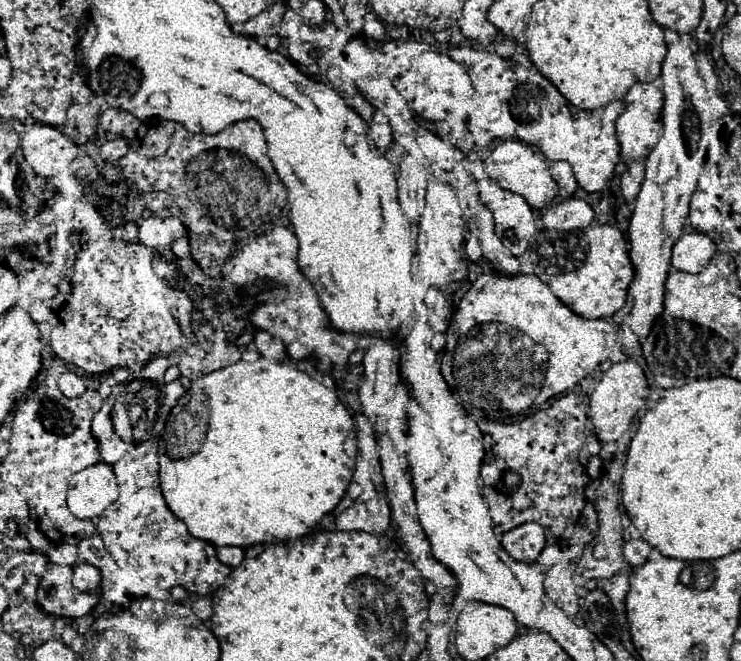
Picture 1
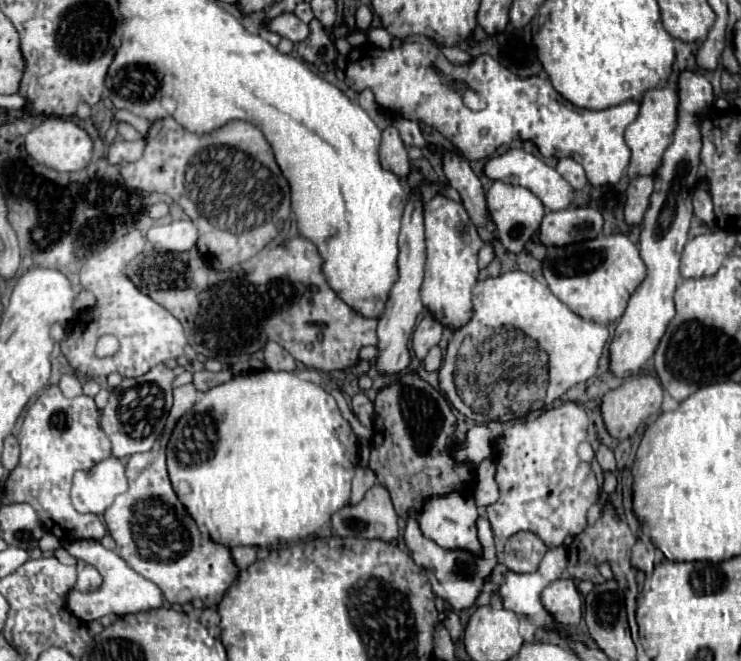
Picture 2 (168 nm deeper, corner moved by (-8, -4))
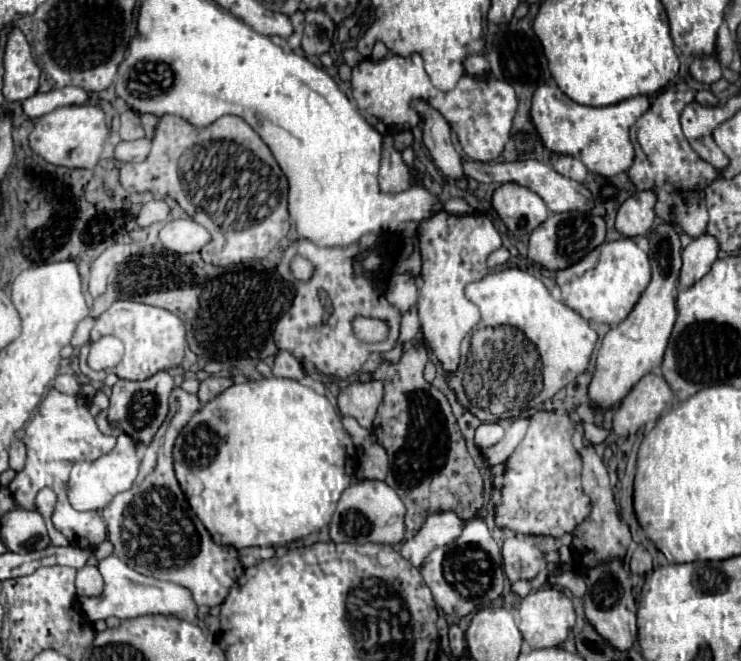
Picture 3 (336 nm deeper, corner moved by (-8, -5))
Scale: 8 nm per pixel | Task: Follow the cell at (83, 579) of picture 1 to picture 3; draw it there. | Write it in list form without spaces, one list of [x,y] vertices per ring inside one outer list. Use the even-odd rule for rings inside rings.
[[[86,564],[76,574],[76,592],[78,596],[98,596],[104,588],[104,580],[96,566]]]

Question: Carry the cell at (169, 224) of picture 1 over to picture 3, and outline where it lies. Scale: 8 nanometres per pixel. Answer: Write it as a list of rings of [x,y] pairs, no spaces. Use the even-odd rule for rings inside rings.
[[[192,218],[172,220],[160,230],[160,242],[164,244],[164,248],[178,254],[198,252],[208,240],[210,240],[208,230],[194,222]]]

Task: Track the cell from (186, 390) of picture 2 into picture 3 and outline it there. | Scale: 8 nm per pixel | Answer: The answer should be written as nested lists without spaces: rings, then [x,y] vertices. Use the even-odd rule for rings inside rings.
[[[174,388],[170,394],[170,424],[168,430],[164,434],[164,442],[160,444],[158,456],[156,456],[156,466],[154,470],[144,476],[142,482],[134,484],[128,492],[120,492],[104,510],[102,516],[106,520],[108,526],[108,540],[114,544],[114,554],[124,560],[132,570],[152,576],[156,580],[166,580],[166,582],[174,582],[180,584],[184,588],[188,588],[194,596],[194,602],[198,606],[220,606],[230,590],[230,586],[242,576],[244,568],[238,560],[238,552],[232,546],[220,546],[216,544],[208,530],[202,526],[202,522],[196,518],[196,514],[192,512],[184,492],[178,486],[178,480],[174,476],[174,468],[172,468],[172,446],[176,436],[180,434],[180,430],[184,428],[184,424],[194,416],[194,412],[200,408],[200,400],[196,394],[184,392],[182,388]]]

